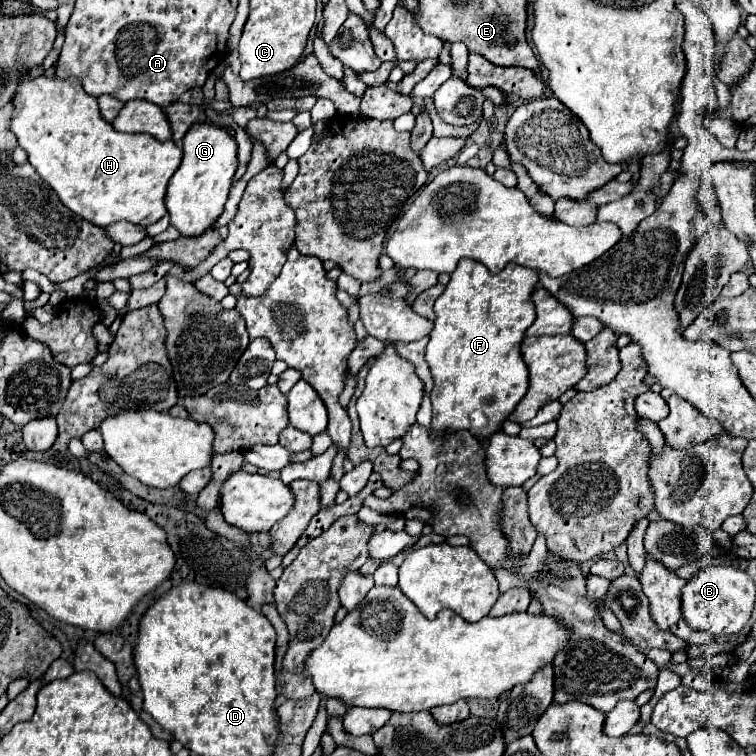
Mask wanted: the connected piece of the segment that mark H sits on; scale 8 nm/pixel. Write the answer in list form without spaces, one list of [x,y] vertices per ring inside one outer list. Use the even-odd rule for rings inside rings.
[[[17,65],[19,87],[11,99],[13,117],[9,129],[15,133],[17,143],[27,151],[29,163],[43,181],[59,195],[61,203],[75,215],[97,227],[107,227],[115,221],[131,221],[137,225],[153,225],[159,221],[165,209],[165,191],[171,175],[181,163],[181,147],[173,141],[157,141],[151,135],[129,135],[117,133],[101,115],[97,99],[87,95],[79,79],[57,79],[57,77],[29,77],[25,65]]]

